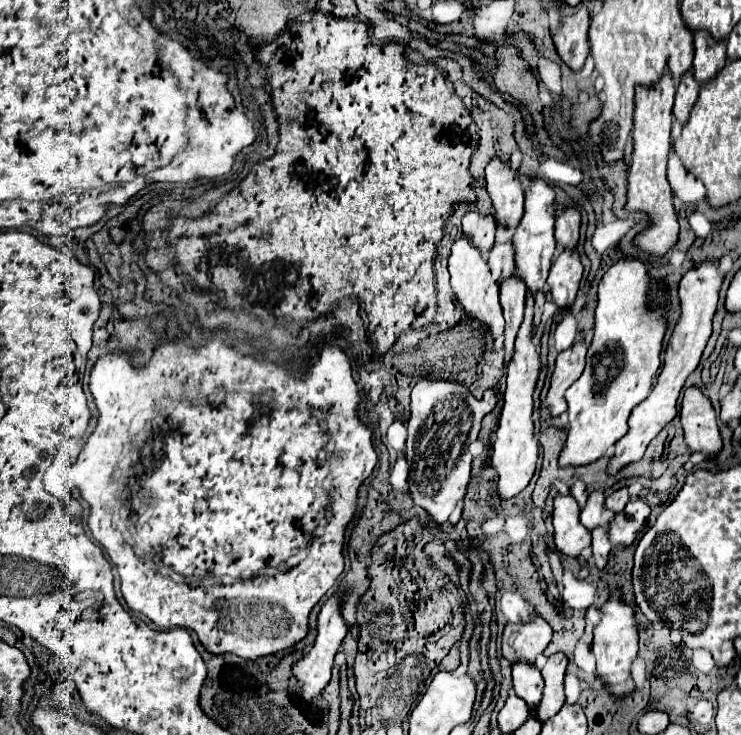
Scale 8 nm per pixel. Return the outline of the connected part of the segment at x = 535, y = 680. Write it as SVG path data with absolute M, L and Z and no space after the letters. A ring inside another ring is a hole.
M516 663L516 665L512 665L512 677L514 677L516 695L526 701L530 715L534 719L538 719L536 707L542 699L542 689L544 689L544 679L542 679L538 667L528 667L528 663Z

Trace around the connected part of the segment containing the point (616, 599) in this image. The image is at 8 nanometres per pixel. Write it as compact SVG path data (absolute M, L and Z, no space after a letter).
M614 589L610 593L610 599L602 605L600 611L602 611L602 619L594 627L594 641L592 641L592 651L596 655L596 671L608 683L610 693L622 697L634 689L634 681L630 675L632 661L638 653L638 627L634 621L634 609L626 605L622 601L622 593Z

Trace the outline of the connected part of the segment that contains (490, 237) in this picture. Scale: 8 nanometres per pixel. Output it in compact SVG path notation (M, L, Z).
M470 211L462 217L462 229L464 235L472 235L472 241L480 251L490 251L494 243L494 233L496 233L496 217L494 213L480 213L480 211Z

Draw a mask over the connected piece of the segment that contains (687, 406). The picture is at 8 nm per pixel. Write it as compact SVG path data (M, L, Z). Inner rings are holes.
M696 387L686 389L682 401L682 427L688 447L712 459L722 449L722 437L716 425L716 413L710 399Z

